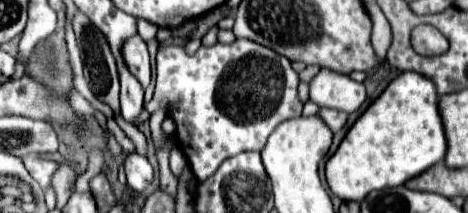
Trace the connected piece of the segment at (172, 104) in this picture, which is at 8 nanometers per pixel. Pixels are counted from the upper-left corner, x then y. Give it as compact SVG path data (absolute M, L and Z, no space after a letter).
M235 39L229 45L215 43L211 47L201 45L193 55L185 51L181 45L161 45L157 51L157 85L153 99L147 105L147 111L153 115L155 111L165 111L167 117L171 117L177 125L175 131L175 143L183 151L183 155L189 161L189 167L197 181L205 181L211 177L217 167L243 151L263 151L269 135L275 131L275 127L287 119L295 119L301 115L301 101L297 97L297 85L299 75L293 71L291 61L275 53L273 49L267 49L255 41L249 39Z

